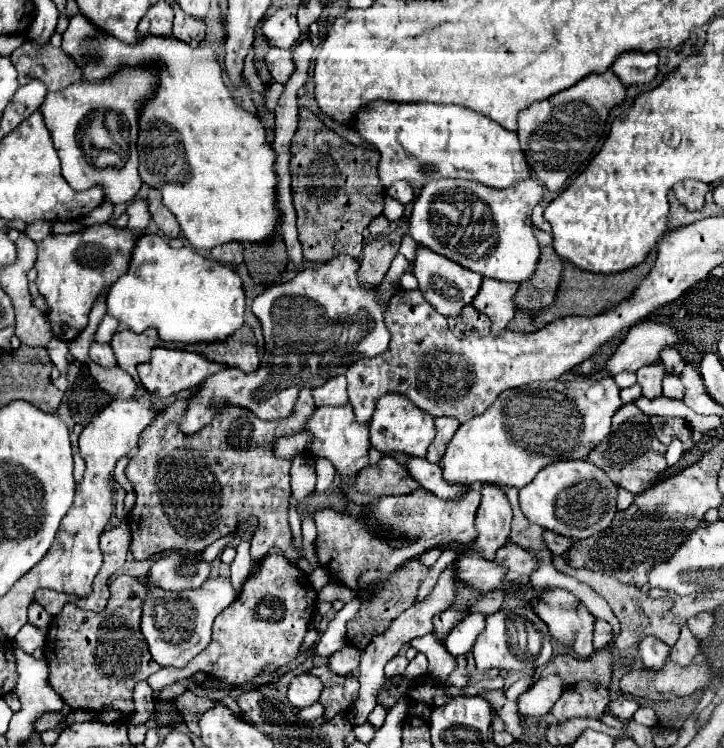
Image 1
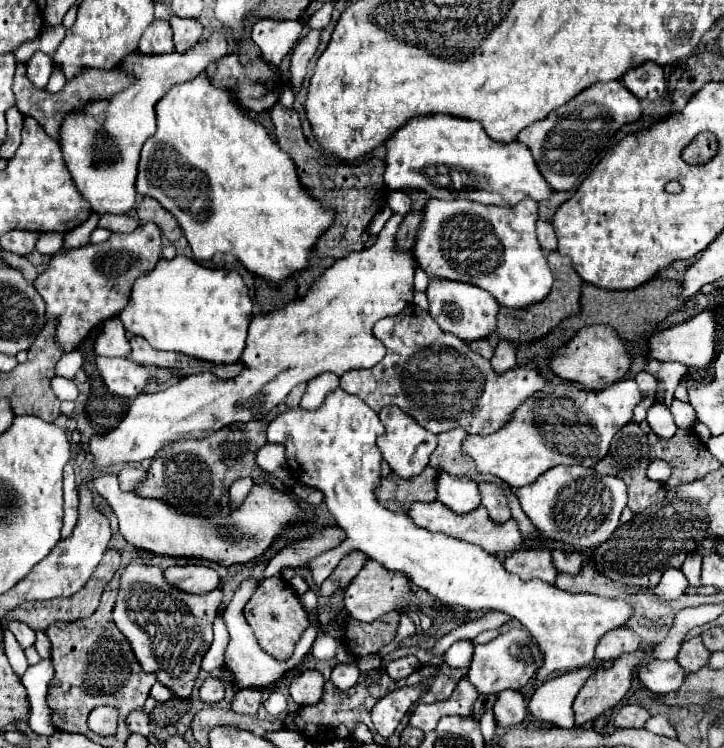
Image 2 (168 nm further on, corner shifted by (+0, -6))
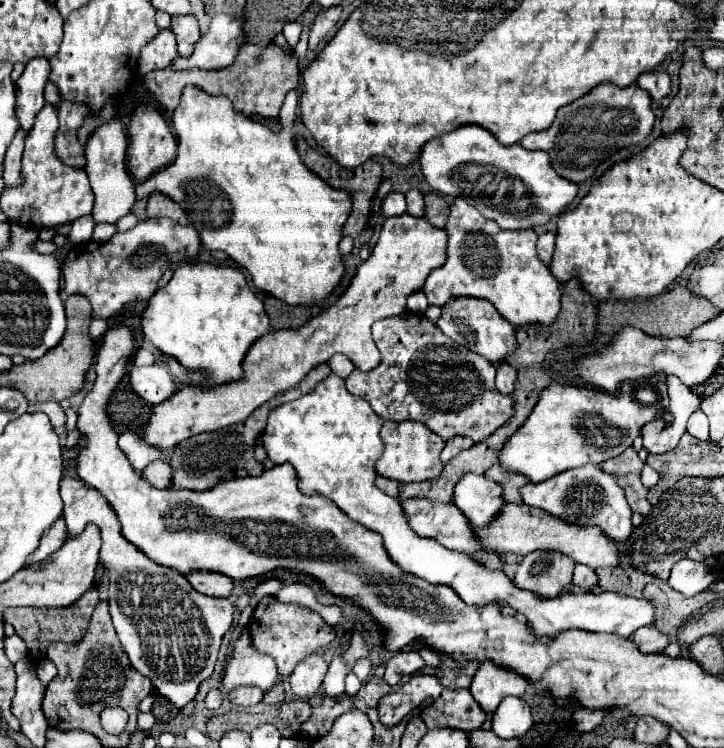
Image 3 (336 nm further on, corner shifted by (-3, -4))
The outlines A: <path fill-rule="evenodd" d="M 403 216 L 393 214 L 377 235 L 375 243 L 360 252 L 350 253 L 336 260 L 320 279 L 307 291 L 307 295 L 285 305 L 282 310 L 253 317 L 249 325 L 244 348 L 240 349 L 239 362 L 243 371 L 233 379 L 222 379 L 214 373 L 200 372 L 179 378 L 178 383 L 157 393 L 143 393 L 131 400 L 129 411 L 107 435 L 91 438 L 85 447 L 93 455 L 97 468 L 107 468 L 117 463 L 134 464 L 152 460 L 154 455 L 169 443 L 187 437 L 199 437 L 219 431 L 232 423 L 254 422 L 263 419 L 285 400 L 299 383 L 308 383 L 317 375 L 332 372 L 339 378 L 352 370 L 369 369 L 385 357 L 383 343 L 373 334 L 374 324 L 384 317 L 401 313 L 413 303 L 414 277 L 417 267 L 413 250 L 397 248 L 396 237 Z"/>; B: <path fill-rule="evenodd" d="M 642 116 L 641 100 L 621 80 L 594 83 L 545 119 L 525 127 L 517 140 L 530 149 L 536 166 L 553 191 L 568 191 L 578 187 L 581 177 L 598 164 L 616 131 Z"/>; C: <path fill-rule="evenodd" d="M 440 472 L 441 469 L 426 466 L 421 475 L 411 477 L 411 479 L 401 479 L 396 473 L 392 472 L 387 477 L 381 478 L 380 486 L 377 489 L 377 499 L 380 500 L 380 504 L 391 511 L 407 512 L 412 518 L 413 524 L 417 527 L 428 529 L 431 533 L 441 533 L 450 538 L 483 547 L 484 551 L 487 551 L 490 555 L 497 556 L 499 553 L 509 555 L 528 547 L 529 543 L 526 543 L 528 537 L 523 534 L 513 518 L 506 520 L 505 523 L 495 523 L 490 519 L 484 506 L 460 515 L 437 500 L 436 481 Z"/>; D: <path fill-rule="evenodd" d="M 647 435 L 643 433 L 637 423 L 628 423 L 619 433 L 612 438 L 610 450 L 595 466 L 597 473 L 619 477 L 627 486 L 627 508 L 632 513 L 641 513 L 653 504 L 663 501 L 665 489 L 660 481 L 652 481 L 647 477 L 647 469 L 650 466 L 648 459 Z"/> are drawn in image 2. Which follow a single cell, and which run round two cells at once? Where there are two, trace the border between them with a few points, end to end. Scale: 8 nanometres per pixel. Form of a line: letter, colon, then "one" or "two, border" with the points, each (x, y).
A: one
B: one
C: two, border (437, 500), (414, 502), (407, 512)
D: one

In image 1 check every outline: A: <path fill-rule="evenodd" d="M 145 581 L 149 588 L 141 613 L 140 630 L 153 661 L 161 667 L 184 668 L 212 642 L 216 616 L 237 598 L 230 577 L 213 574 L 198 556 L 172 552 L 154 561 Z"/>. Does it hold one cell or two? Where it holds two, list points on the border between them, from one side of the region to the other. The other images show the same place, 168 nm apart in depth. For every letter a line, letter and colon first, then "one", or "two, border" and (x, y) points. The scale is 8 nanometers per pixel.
A: two, border (212, 573), (198, 587), (179, 591), (167, 590), (154, 583), (147, 583)

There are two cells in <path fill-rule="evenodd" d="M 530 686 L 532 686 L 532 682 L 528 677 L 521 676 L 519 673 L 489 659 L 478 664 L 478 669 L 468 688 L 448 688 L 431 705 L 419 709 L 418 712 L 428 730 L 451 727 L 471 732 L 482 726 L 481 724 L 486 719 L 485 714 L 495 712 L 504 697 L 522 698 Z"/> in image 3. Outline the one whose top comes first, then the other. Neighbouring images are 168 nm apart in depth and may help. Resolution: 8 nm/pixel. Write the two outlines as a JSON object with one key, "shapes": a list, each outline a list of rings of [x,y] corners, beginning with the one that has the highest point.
{"shapes":[[[[489,659],[478,664],[469,688],[481,709],[490,713],[495,712],[504,697],[522,698],[530,686],[532,682],[528,677]]],[[[470,688],[444,690],[431,705],[418,710],[428,730],[441,727],[471,732],[480,728],[486,712],[473,698]]]]}

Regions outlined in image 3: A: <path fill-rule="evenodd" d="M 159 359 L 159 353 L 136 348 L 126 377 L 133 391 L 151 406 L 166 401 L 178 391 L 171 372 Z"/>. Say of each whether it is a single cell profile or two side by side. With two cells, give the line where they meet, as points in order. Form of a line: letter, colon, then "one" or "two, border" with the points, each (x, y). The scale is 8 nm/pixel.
A: two, border (159, 360), (148, 365), (131, 365)

